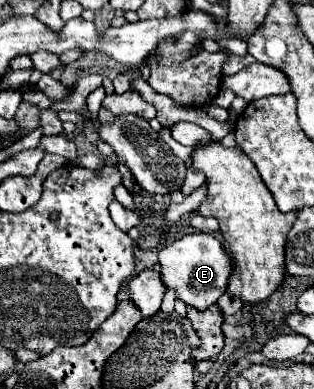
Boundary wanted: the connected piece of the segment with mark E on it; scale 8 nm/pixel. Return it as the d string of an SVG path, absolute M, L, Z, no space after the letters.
M191 233L179 241L163 245L159 251L159 263L163 283L177 291L177 299L197 309L207 309L209 305L217 303L217 299L227 291L233 271L231 253L213 233Z

